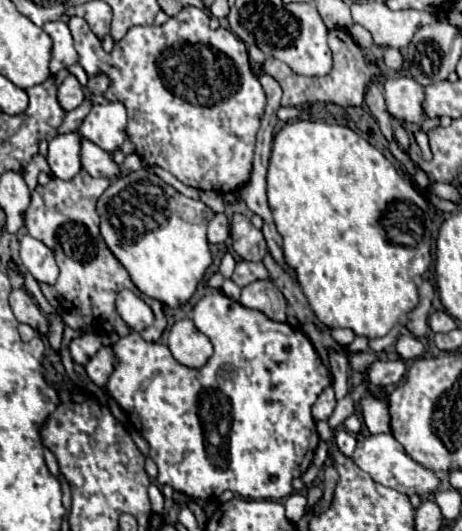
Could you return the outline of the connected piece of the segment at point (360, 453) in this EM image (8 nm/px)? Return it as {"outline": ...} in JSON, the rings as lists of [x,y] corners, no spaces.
{"outline":[[[359,434],[357,448],[355,448],[355,454],[353,454],[353,462],[363,472],[367,472],[375,482],[389,486],[389,488],[395,488],[395,490],[399,490],[407,496],[433,494],[433,492],[437,492],[437,488],[441,484],[437,472],[415,462],[391,434]]]}

